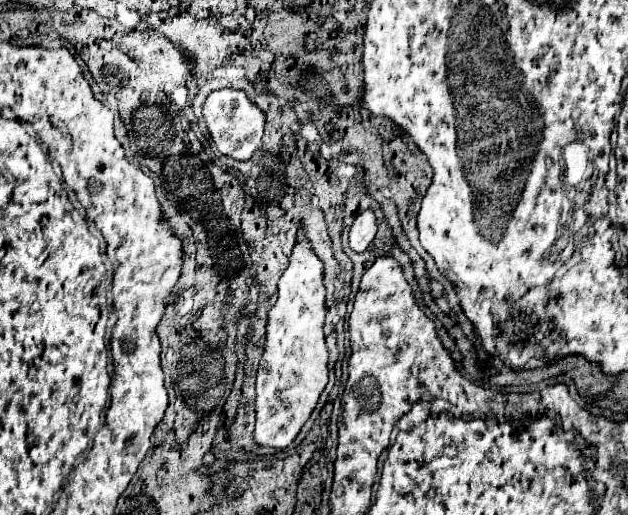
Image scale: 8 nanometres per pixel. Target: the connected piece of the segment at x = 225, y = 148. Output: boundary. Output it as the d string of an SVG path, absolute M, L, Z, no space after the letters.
M221 89L213 91L203 107L203 117L207 121L209 133L219 149L219 153L237 159L237 161L247 161L251 159L253 151L261 145L263 137L263 127L265 127L265 113L257 103L253 103L245 91L235 91L235 89Z

